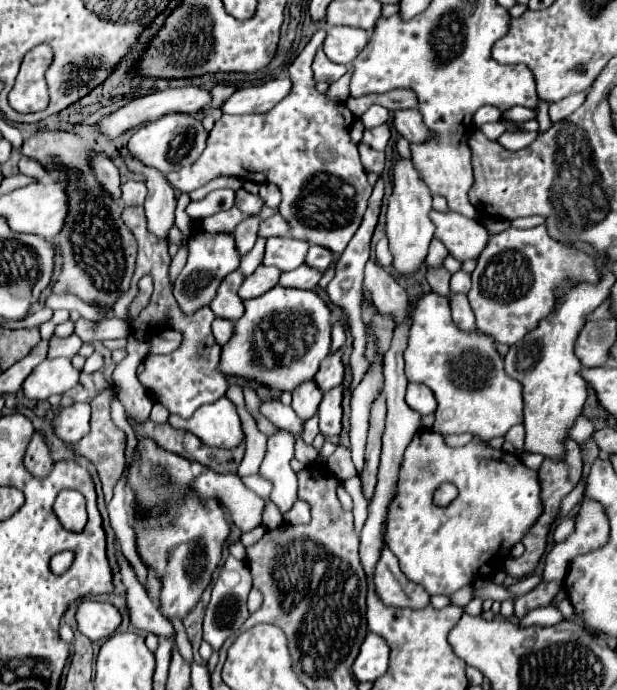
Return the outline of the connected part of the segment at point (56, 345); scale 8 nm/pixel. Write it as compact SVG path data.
M73 333L69 335L67 339L59 339L59 337L51 337L51 349L49 349L49 359L55 359L55 357L73 357L77 355L77 351L81 349L83 341Z

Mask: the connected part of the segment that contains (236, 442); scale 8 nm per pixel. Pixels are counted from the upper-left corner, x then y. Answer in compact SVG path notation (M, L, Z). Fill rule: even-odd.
M221 397L209 405L201 405L189 419L169 415L169 423L177 429L191 431L209 447L235 449L243 443L239 415L227 397Z

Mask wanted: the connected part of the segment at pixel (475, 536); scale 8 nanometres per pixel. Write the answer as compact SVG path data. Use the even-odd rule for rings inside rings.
M421 429L409 443L409 447L405 449L405 457L403 457L403 463L401 463L401 471L399 471L399 483L397 483L397 495L393 499L393 503L389 505L389 511L387 511L387 531L385 531L385 545L395 553L395 557L399 559L399 567L401 571L405 573L407 579L411 579L413 583L419 583L429 595L453 595L455 591L459 591L461 587L477 581L477 579L483 579L483 577L491 577L495 571L499 571L503 567L503 561L511 555L511 549L515 543L521 541L523 533L537 521L537 515L541 513L541 501L539 501L539 487L537 487L537 471L529 469L523 465L523 461L517 457L517 455L511 455L511 453L505 453L505 451L495 451L493 447L489 447L483 439L479 437L473 437L467 445L463 447L447 447L443 443L443 437L437 435L437 431L433 429ZM411 455L419 455L419 461L413 463ZM441 483L453 483L457 485L459 489L459 497L449 503L449 507L437 507L433 503L433 493L435 489L441 485Z

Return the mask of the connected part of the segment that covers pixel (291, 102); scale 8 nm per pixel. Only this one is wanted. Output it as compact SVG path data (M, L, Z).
M319 29L305 45L305 49L297 55L297 59L289 65L289 79L293 87L285 99L281 99L271 111L261 115L223 115L209 133L207 147L203 155L197 159L197 163L183 167L181 171L169 173L167 179L173 187L185 193L199 189L221 175L239 177L255 183L259 181L275 183L283 195L279 213L285 215L285 219L289 219L291 235L297 239L305 239L311 245L323 245L339 255L347 247L349 239L355 235L357 227L361 225L361 217L367 209L367 199L371 195L371 185L367 183L365 169L359 161L357 145L353 145L349 139L349 127L355 121L353 113L345 107L345 103L335 103L327 99L323 93L315 91L311 63L315 51L323 45L325 35L327 35L325 29Z

